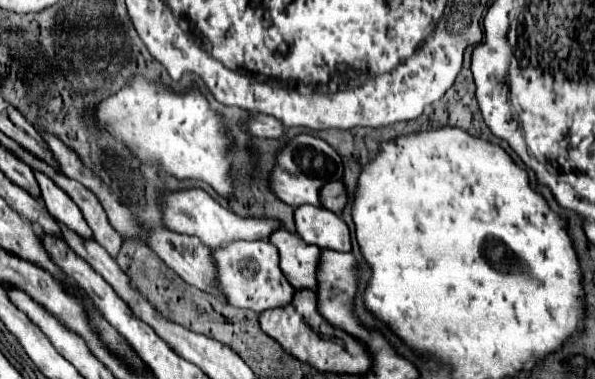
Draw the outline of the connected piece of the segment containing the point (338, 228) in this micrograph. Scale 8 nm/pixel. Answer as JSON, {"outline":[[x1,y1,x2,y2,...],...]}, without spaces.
{"outline":[[310,204,296,208,296,228,298,228,298,234,302,236,304,242,316,244,318,248,330,248,330,250,336,250,336,252,350,252,352,250,350,230,348,230,346,222,330,210,316,208,316,206,310,206]]}

